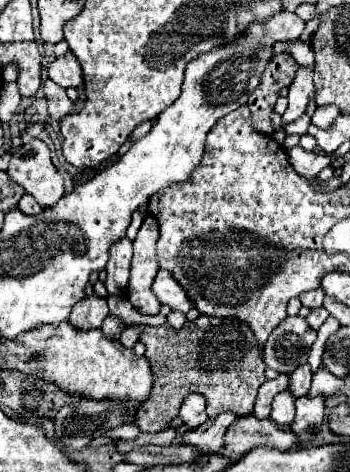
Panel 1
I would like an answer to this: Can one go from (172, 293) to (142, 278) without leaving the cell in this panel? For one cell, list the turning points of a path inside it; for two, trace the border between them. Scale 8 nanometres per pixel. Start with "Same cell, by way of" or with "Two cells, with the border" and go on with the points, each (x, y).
Two cells, with the border (159, 269), (159, 272), (156, 274), (156, 277), (154, 278), (151, 291), (152, 294), (154, 294), (154, 296), (158, 298), (161, 305)

